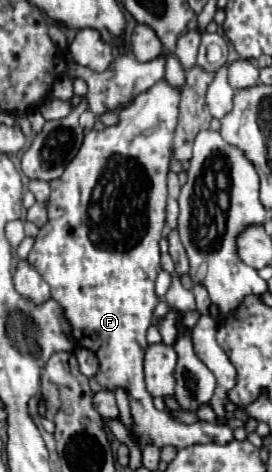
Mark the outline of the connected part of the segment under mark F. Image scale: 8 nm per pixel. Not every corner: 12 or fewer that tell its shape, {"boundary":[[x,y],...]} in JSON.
{"boundary":[[161,80],[85,136],[27,260],[139,444],[233,440],[157,410],[159,302],[179,90]]}

